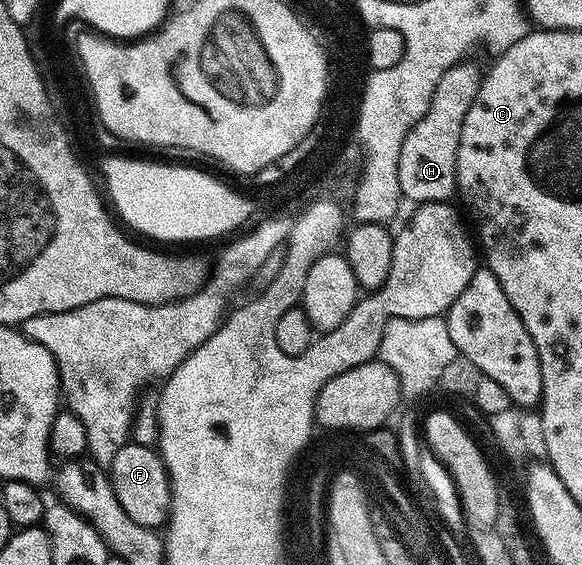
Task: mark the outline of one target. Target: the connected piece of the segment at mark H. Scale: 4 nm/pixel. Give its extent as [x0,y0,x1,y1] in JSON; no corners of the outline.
[398,60,482,204]

